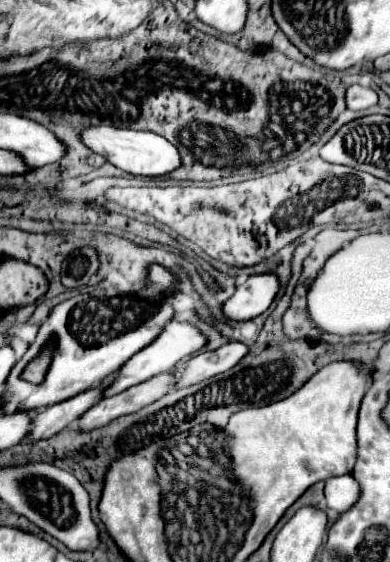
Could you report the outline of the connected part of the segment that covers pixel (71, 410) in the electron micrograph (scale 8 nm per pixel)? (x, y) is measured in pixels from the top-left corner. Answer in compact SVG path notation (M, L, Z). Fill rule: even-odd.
M108 377L100 387L96 389L90 389L90 391L84 391L84 393L78 393L62 403L56 403L56 405L50 405L42 411L38 411L34 415L34 429L30 429L30 437L26 437L30 443L38 441L38 437L46 439L46 437L52 437L54 433L60 433L64 431L70 423L74 423L86 409L90 409L96 401L100 401L100 391L104 385L108 385L112 381L112 377Z

